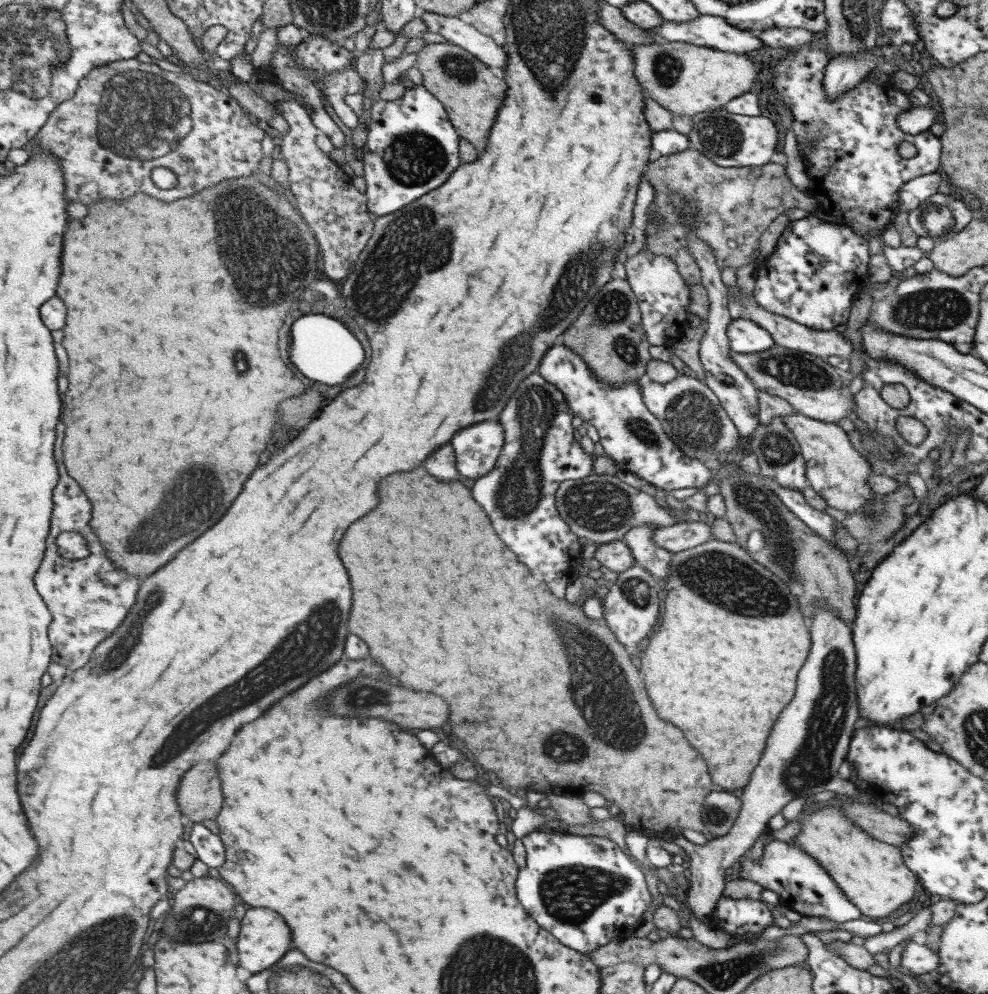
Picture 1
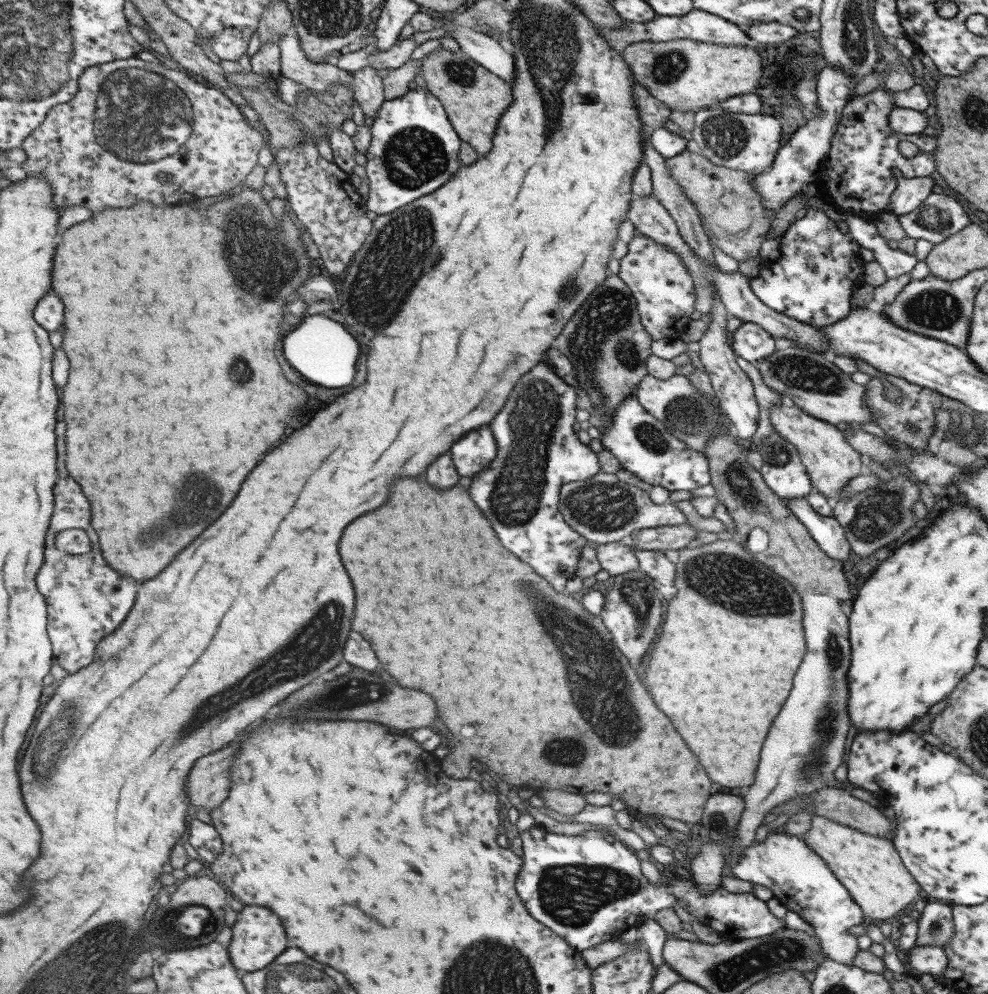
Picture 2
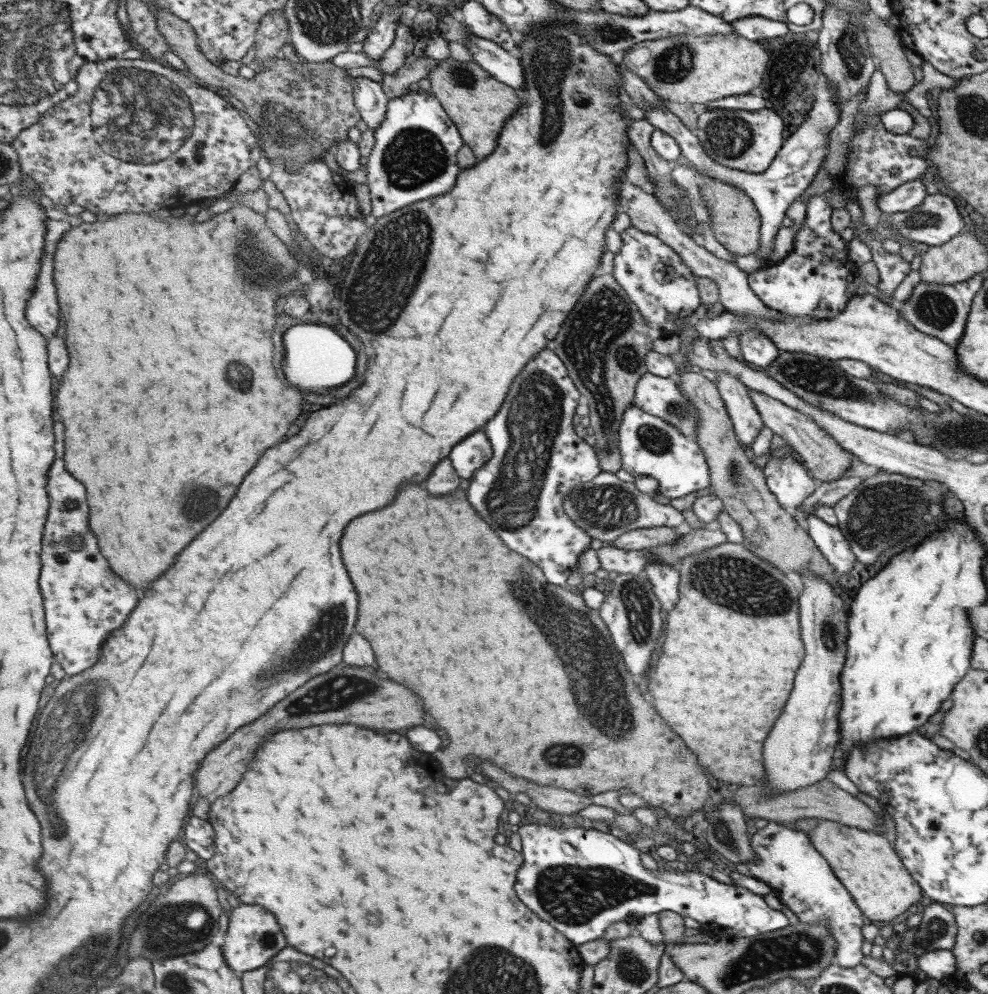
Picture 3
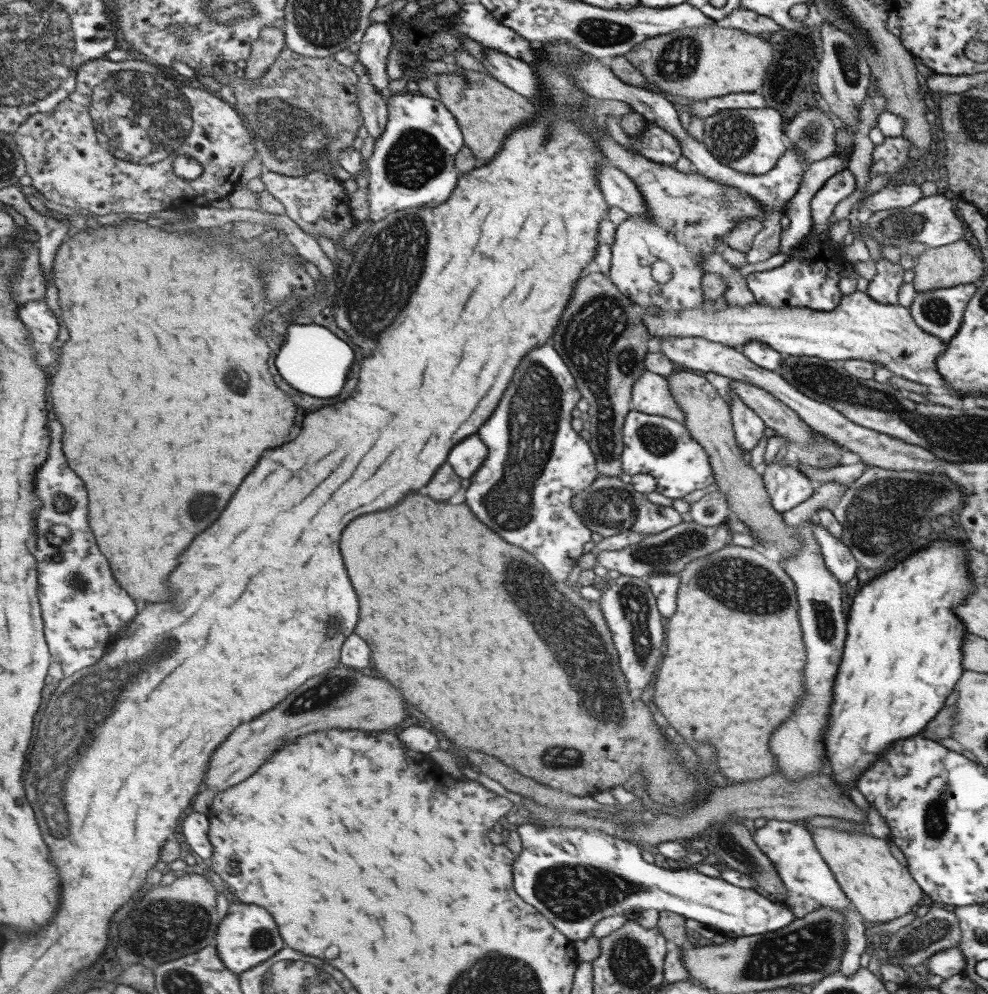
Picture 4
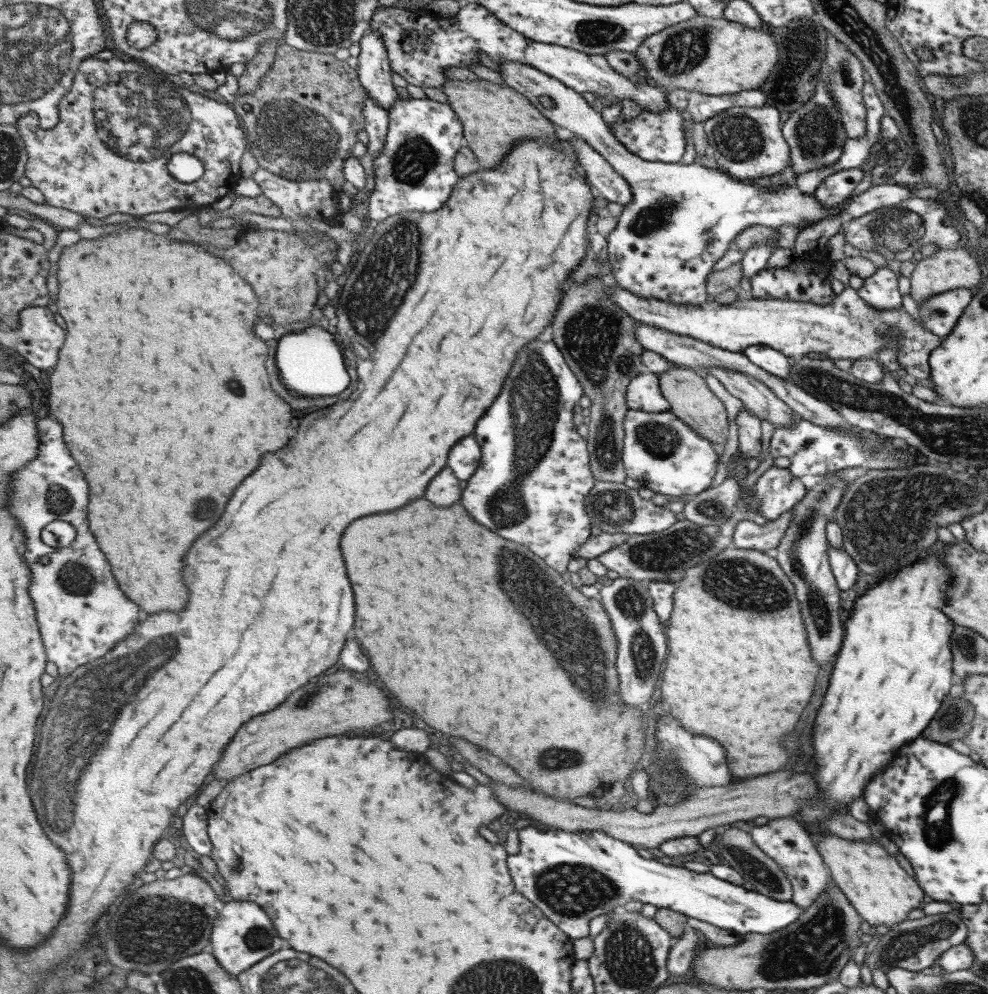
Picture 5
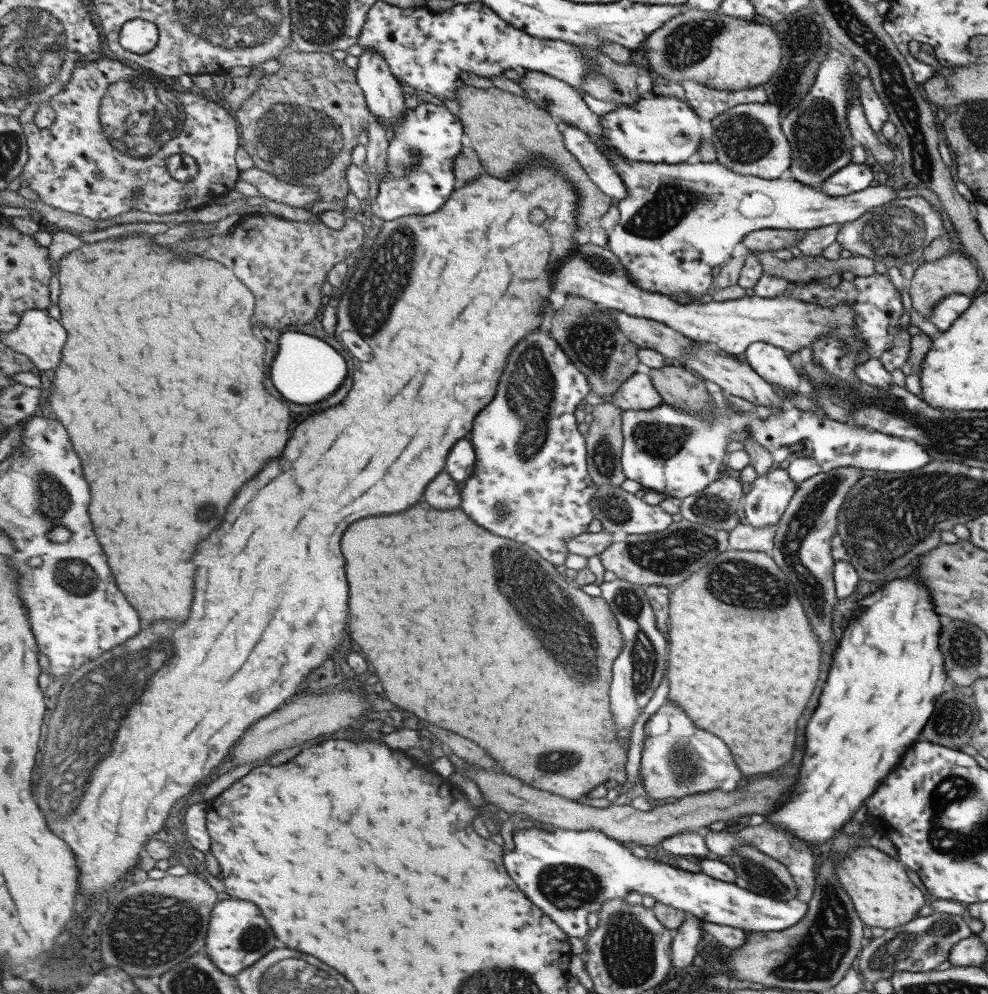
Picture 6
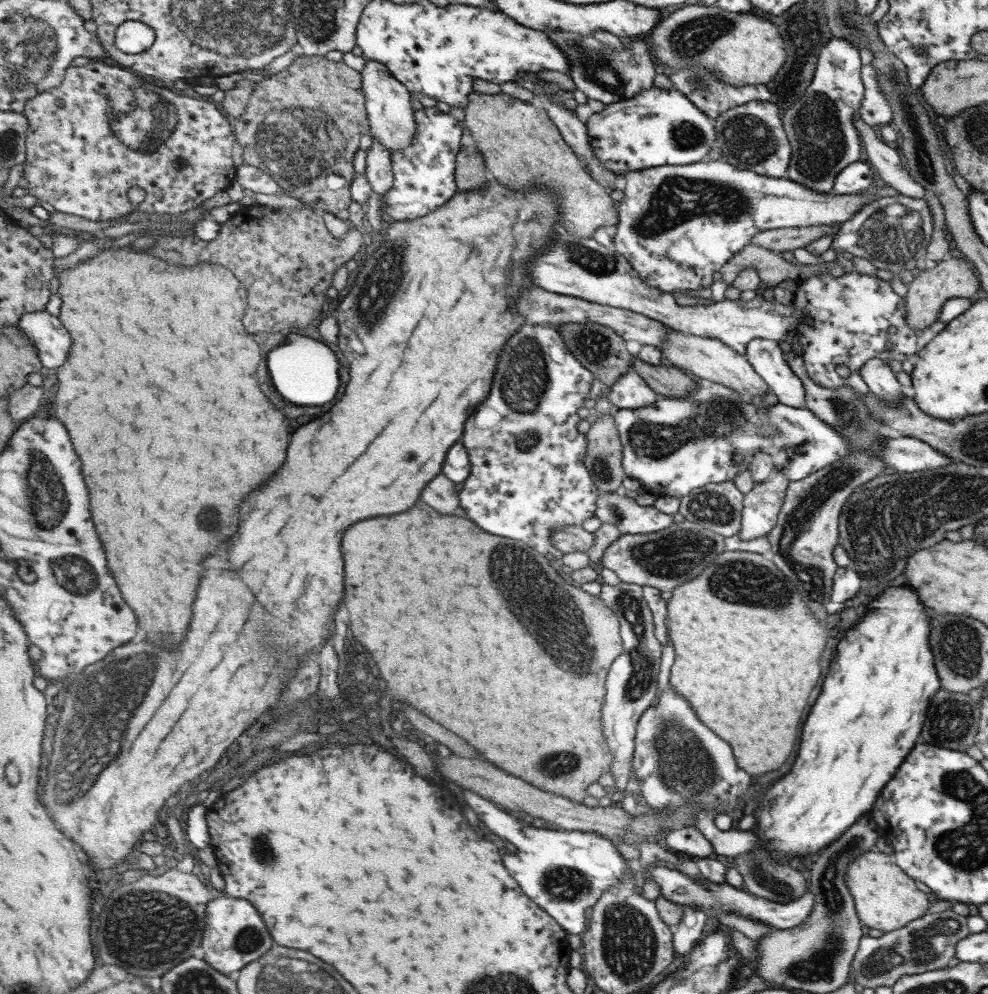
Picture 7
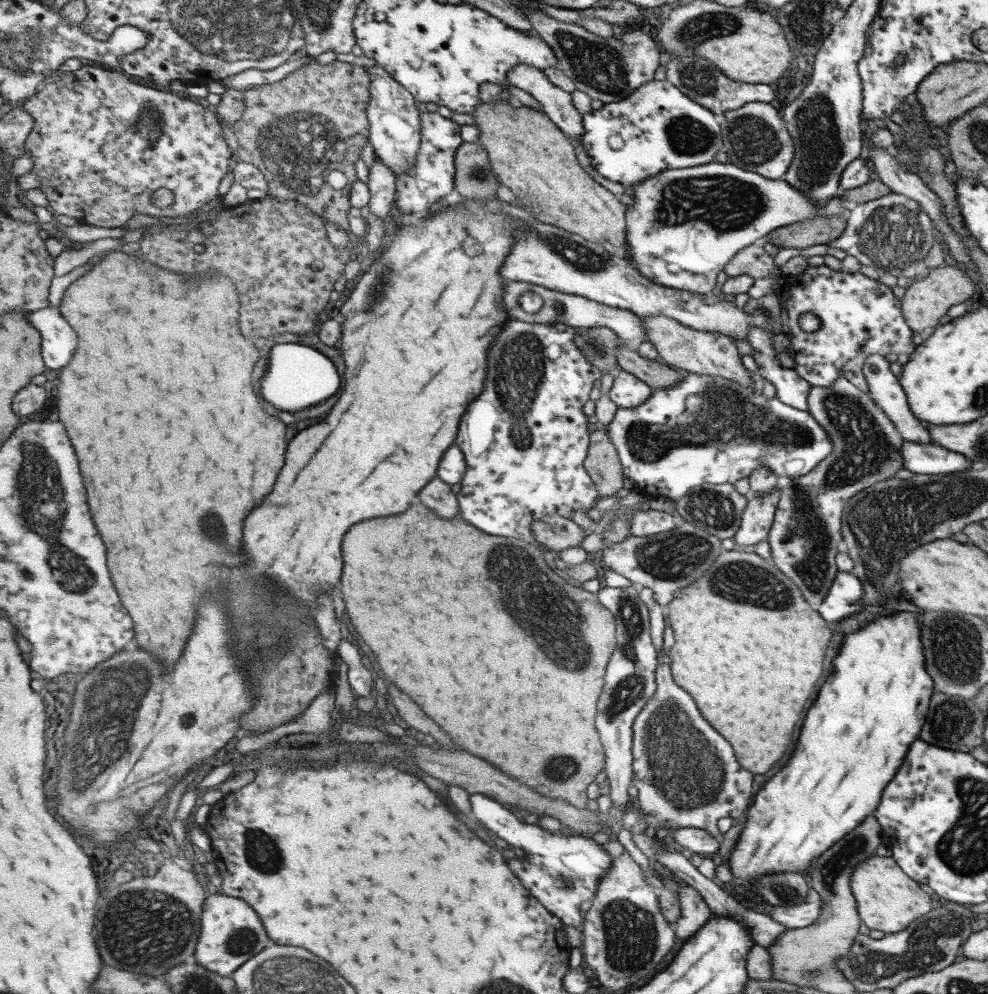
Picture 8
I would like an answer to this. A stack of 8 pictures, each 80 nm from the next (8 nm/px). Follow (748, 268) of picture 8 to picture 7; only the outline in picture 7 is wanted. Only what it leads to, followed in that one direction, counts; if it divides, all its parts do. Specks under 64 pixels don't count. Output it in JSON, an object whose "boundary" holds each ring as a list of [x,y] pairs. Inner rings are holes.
{"boundary":[[[746,244],[739,252],[736,252],[718,270],[720,280],[729,285],[735,280],[737,273],[744,268],[755,269],[760,282],[767,283],[767,288],[762,292],[764,300],[773,301],[773,287],[790,277],[795,282],[801,282],[814,274],[821,274],[824,270],[830,270],[836,266],[836,261],[822,262],[816,264],[792,265],[785,261],[778,253],[771,250]]]}

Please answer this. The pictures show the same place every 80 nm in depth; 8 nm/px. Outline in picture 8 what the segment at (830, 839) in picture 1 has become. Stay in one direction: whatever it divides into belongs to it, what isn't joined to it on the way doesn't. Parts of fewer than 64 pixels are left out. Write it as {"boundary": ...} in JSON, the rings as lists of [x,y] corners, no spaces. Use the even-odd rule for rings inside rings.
{"boundary":[[[871,855],[858,862],[851,871],[849,884],[860,921],[869,929],[884,933],[896,933],[910,922],[928,913],[936,898],[919,889],[918,882],[911,880],[891,857]]]}

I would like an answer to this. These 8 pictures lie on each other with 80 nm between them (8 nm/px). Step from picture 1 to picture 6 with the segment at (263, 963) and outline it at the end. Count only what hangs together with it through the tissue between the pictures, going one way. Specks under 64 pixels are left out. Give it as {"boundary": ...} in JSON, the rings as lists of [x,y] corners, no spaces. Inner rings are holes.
{"boundary":[[[228,897],[218,902],[216,908],[212,910],[205,952],[225,974],[239,974],[281,946],[285,944],[273,934],[267,918],[261,914],[259,906],[255,906],[253,902]]]}

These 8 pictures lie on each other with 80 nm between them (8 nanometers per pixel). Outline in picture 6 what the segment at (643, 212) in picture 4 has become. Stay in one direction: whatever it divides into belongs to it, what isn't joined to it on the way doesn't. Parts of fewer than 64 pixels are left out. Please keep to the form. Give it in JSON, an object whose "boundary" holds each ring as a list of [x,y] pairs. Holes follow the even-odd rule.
{"boundary":[[[569,123],[563,124],[565,124],[563,134],[566,146],[588,172],[589,178],[592,178],[592,181],[597,183],[597,186],[600,186],[600,189],[611,199],[621,201],[625,197],[626,188],[610,159],[601,152],[583,130]]]}

